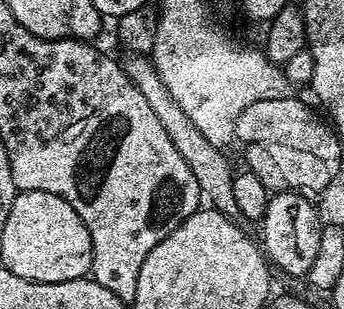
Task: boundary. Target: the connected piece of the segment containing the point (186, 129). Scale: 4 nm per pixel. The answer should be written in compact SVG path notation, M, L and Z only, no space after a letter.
M134 53L123 60L123 67L126 76L136 85L144 99L159 118L160 125L163 126L165 133L171 138L177 152L180 153L184 161L188 162L188 167L192 175L196 178L197 187L200 189L198 198L199 208L203 211L214 211L224 213L225 216L236 219L240 217L239 206L236 205L236 197L233 196L232 185L234 184L234 169L231 169L226 154L221 148L216 147L208 141L201 131L192 123L183 109L170 95L164 81L158 75L151 58L145 54Z

